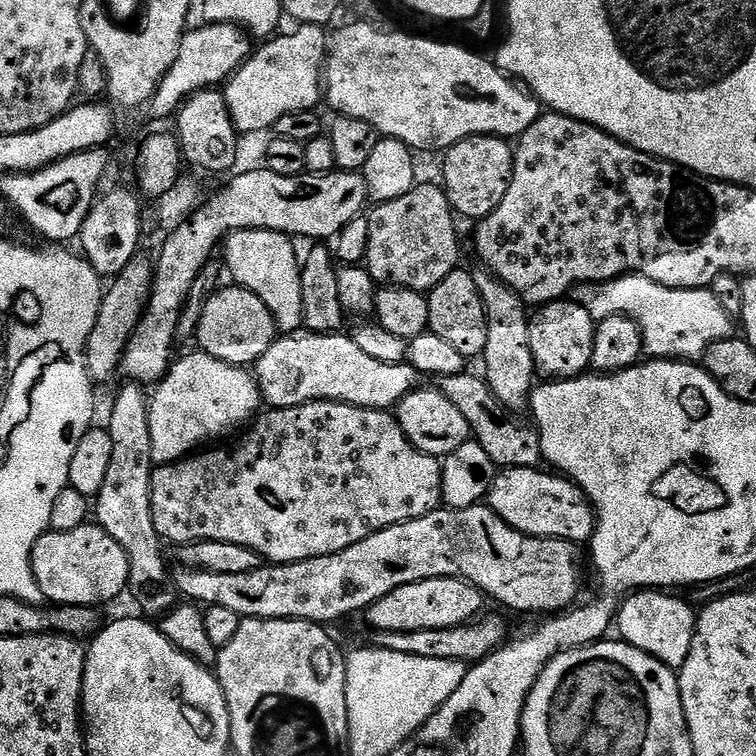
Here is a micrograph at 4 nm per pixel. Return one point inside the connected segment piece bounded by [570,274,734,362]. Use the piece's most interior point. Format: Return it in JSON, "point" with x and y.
{"point":[677,323]}

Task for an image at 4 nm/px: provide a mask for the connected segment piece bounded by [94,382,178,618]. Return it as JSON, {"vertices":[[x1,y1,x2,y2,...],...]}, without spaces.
{"vertices":[[135,382,121,383,120,393,112,400,112,413,106,427,110,442,114,442,114,455,110,457,110,470,102,481,102,490,94,497,94,520,114,542,126,550,130,562,127,595,148,618,165,616,178,603,173,573,168,573,164,561,162,541,154,530,154,514,150,506,154,465,150,454,149,393]]}

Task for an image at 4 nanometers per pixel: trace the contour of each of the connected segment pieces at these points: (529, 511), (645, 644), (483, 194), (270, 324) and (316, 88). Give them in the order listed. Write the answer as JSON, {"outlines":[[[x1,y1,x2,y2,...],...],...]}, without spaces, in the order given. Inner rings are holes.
{"outlines":[[[506,468,497,471,486,503,514,530,527,536,568,540,577,546,591,541,596,532,596,510,579,484,540,468],[556,475,556,476,551,476]],[[636,590,621,603,620,611,617,612,614,621,615,627,620,627,619,639,623,643,634,646,662,662,666,667,679,670,686,662,686,654,690,654,690,642,694,642,696,633,697,609,691,608,684,600,679,600,679,595,669,594,664,590]],[[471,136,443,153,442,187,447,192,448,201,457,217,465,216,471,222,479,222,498,210,510,186,513,155,513,145,498,136]],[[239,286,221,287,204,303,202,322,198,322,198,330,194,337,199,351,210,354,227,364,252,366,261,360,270,350,272,341,277,339,278,329,270,310,250,290]],[[300,24,289,36,280,36,253,51,244,65,223,85,226,106,237,132,275,129,278,118,302,110,313,110,322,100,324,66,330,36,321,25],[325,32,325,33,324,33]]]}

